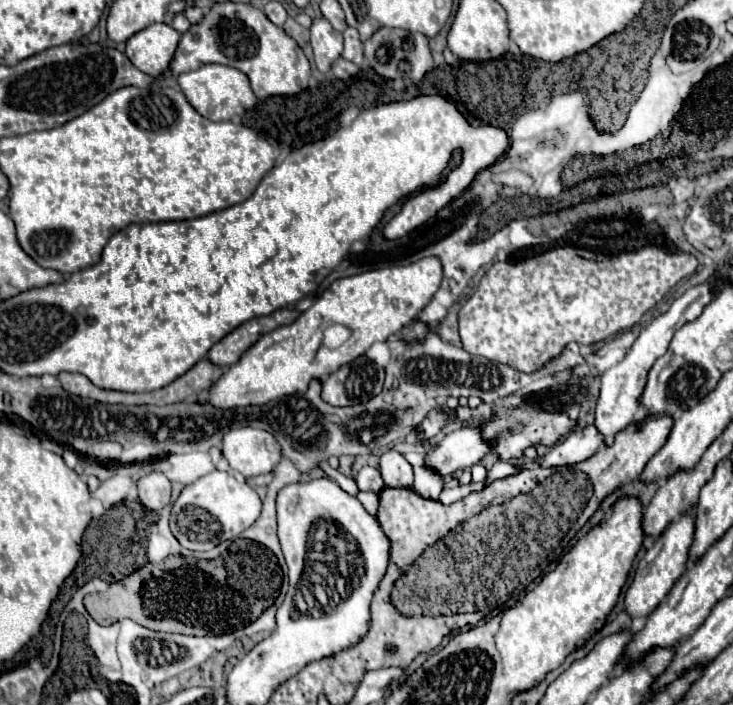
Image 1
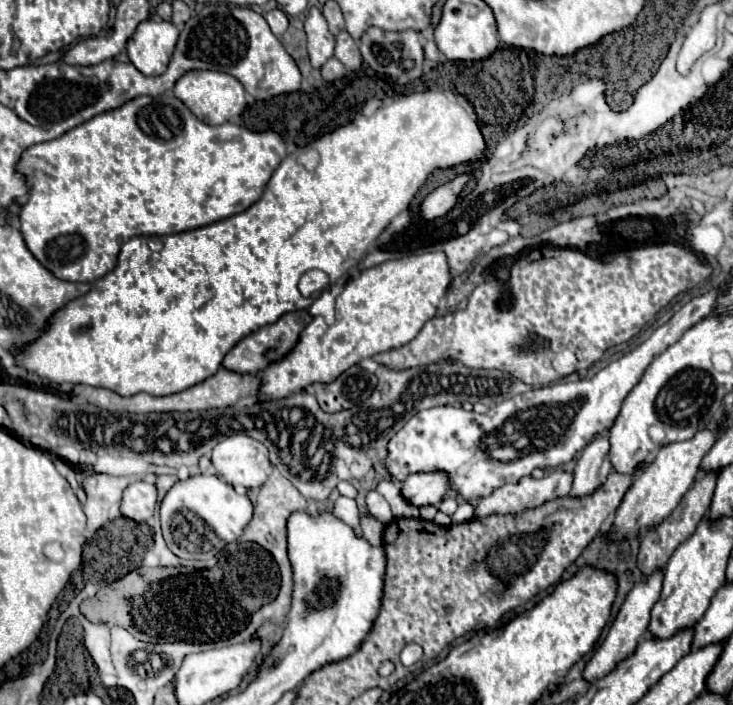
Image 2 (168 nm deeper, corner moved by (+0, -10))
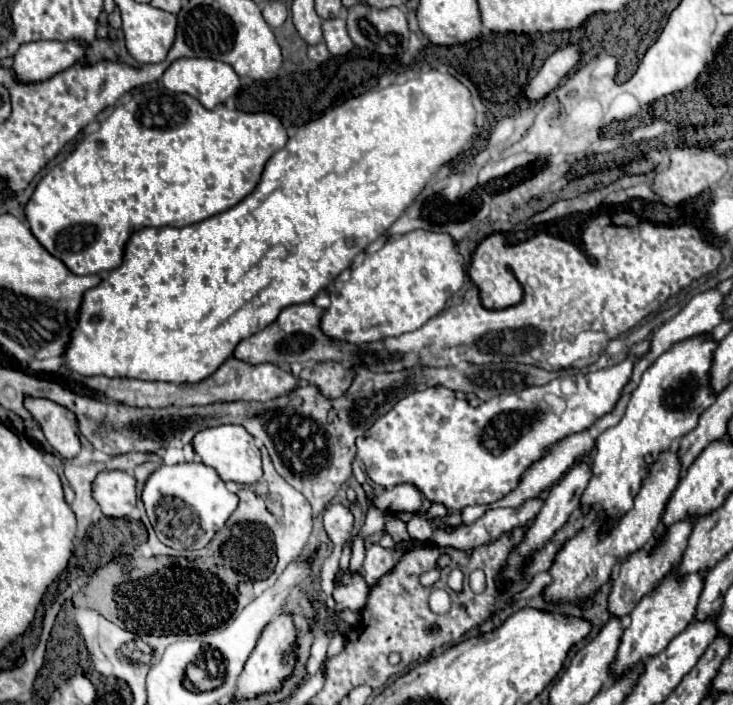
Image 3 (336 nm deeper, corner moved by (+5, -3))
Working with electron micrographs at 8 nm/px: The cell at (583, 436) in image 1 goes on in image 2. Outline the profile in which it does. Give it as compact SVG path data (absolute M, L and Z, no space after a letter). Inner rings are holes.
M553 469L545 477L523 477L519 483L507 483L491 495L477 501L475 517L485 517L491 513L521 513L529 507L537 507L545 501L557 499L571 491L573 473L565 469Z

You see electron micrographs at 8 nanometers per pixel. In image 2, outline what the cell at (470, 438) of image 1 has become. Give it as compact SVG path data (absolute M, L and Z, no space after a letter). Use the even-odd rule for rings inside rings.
M425 471L409 475L401 485L401 493L409 503L417 507L421 505L439 507L449 487L451 483L447 483L447 475L443 475L443 471Z

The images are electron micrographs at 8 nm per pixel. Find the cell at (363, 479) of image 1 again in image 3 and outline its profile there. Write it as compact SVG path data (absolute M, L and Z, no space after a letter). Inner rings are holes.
M380 544L370 546L366 550L366 560L364 560L366 584L370 584L370 588L372 588L382 576L386 576L386 572L390 572L390 568L394 568L394 564L398 564L398 556L402 556L402 554L390 552L390 550L382 548Z

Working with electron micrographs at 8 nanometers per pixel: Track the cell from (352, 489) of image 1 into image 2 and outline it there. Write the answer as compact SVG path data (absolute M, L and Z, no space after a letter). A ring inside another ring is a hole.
M339 497L335 501L335 511L333 511L341 521L345 521L347 525L351 525L359 535L361 535L361 527L359 527L359 513L357 513L357 505L353 499L347 497Z

